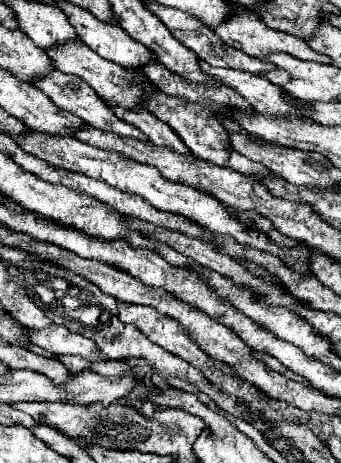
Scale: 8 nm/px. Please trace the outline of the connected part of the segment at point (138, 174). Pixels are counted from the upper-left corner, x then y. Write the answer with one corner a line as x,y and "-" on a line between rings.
28,131
28,133
22,133
20,137
16,137
16,141
24,151
48,161
50,165
58,165
62,169
72,169
76,173
84,173
92,179
104,181
104,183
114,185
118,189
124,189
128,193
136,193
140,197
144,197
150,205
156,205
156,209
184,215
184,217
196,221
198,225
208,227
214,233
228,233
228,235
236,237
236,241
244,241
244,245
252,245
254,249
268,249
268,253
280,253
280,257
284,257
284,261
288,261
288,265
292,265
292,269
300,269
300,273
310,271
306,247
292,249
292,253
284,253
284,249
282,251
276,249
276,245
272,245
272,241
268,241
268,237
264,237
262,233
252,233
252,229
248,229
246,225
240,225
240,221
236,221
218,199
214,199
212,195
200,193
198,189
194,189
190,185
180,185
176,181
168,181
152,165
136,163
136,161
132,161
132,159
128,159
116,151
86,145
82,141
76,141
76,137
70,137
70,135
48,135
48,133
40,133
40,131
32,131
32,133

